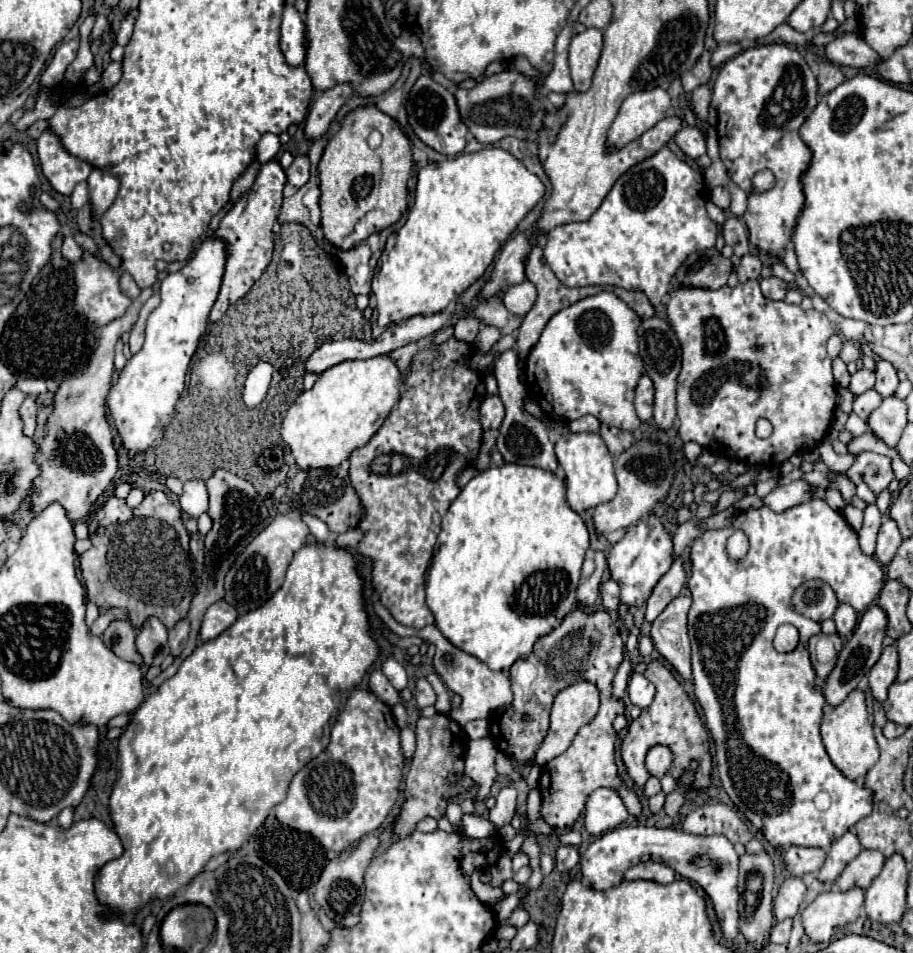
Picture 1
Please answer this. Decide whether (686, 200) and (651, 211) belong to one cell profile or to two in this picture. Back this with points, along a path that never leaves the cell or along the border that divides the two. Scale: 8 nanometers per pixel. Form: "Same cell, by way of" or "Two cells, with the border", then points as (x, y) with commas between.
Same cell, by way of (676, 195), (660, 208)

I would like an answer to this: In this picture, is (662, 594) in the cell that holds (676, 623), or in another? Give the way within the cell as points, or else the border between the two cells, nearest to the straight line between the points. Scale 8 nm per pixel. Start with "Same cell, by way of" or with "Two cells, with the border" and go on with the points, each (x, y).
Two cells, with the border (649, 625), (656, 620), (660, 612), (663, 612), (664, 608), (674, 598), (677, 598), (684, 591)

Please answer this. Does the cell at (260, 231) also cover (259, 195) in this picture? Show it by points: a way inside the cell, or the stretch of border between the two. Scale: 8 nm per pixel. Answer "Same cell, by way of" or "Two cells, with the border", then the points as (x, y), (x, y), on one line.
Same cell, by way of (256, 213)

